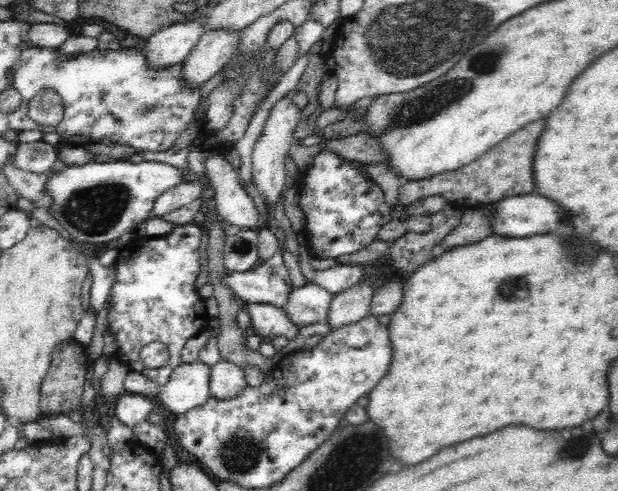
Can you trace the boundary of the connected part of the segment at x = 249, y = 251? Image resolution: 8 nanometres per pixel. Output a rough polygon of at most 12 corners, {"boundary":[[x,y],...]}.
{"boundary":[[241,230],[223,242],[229,271],[252,270],[258,259],[258,230]]}

